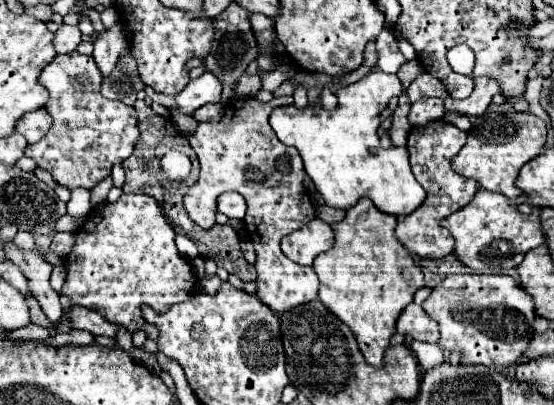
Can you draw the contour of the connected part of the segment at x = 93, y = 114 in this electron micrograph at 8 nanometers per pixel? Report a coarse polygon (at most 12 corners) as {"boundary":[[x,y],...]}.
{"boundary":[[94,59],[38,77],[52,127],[26,147],[58,185],[92,189],[132,155],[134,107],[100,93]]}

